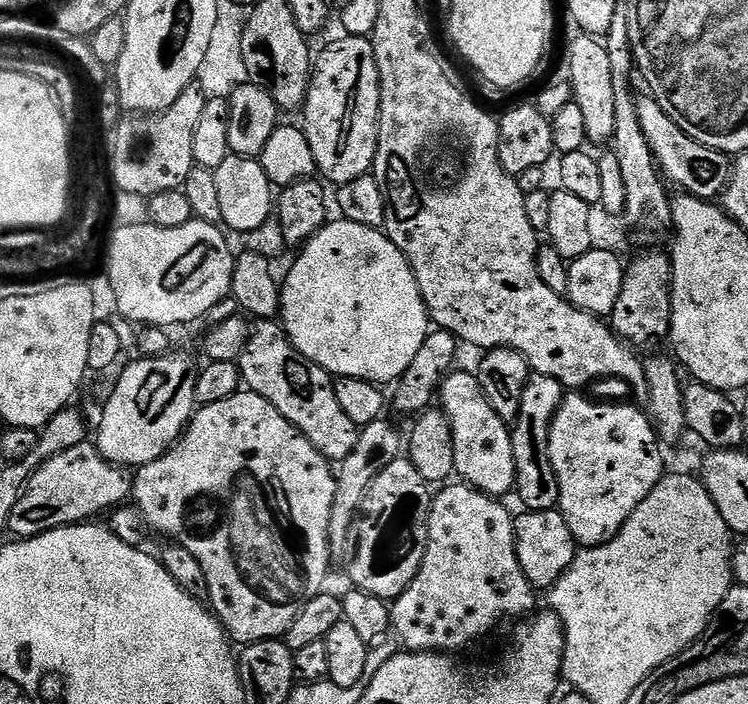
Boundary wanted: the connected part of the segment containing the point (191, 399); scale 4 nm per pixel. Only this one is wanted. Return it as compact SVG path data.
M182 353L136 358L136 361L117 378L116 385L104 404L104 413L100 416L100 429L97 432L95 429L94 432L96 449L111 464L135 470L141 464L149 464L163 456L180 439L196 407L196 372Z

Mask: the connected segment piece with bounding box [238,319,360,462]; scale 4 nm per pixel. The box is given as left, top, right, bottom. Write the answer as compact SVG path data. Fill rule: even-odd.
M275 319L256 320L251 325L248 341L238 363L240 378L246 385L247 391L256 392L262 398L266 398L266 402L270 402L274 406L274 410L278 410L278 414L282 414L282 418L286 418L293 424L329 462L346 459L350 450L354 450L354 446L358 446L360 429L354 422L350 422L350 417L342 410L336 393L336 380L332 373L326 371L322 366L310 362L310 358L306 358L288 341L287 336L284 335L283 323L277 322Z

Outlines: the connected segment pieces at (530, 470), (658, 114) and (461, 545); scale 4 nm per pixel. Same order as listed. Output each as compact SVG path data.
M532 372L526 386L522 390L522 398L518 406L518 418L511 425L512 449L516 463L515 495L520 495L523 507L529 512L551 512L560 503L558 478L554 474L554 466L550 462L548 439L554 414L564 401L566 389L558 382L558 378L550 378L546 374Z
M644 94L644 97L641 95L636 104L642 131L655 156L659 171L668 180L672 179L687 195L697 196L699 200L715 201L723 193L724 187L728 185L728 180L732 176L729 157L687 136L665 114L662 106L658 106L658 102L653 100L651 95Z
M455 483L441 487L433 495L432 509L428 512L428 541L420 569L410 586L406 586L403 594L390 604L392 632L397 636L395 639L410 652L459 653L459 648L466 647L471 640L482 639L495 624L503 620L519 621L535 613L538 608L537 589L526 578L516 557L513 513L508 513L497 497L488 496L469 484Z

